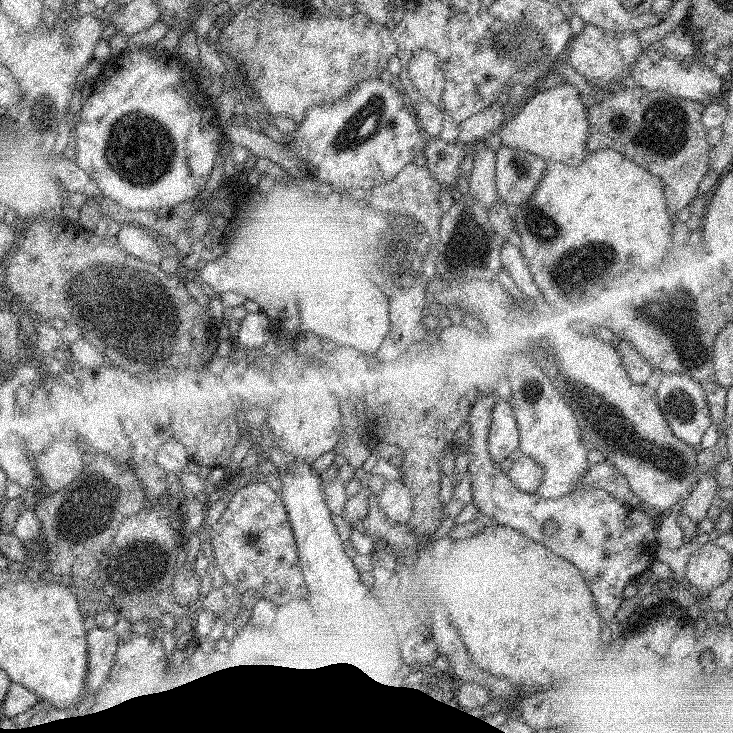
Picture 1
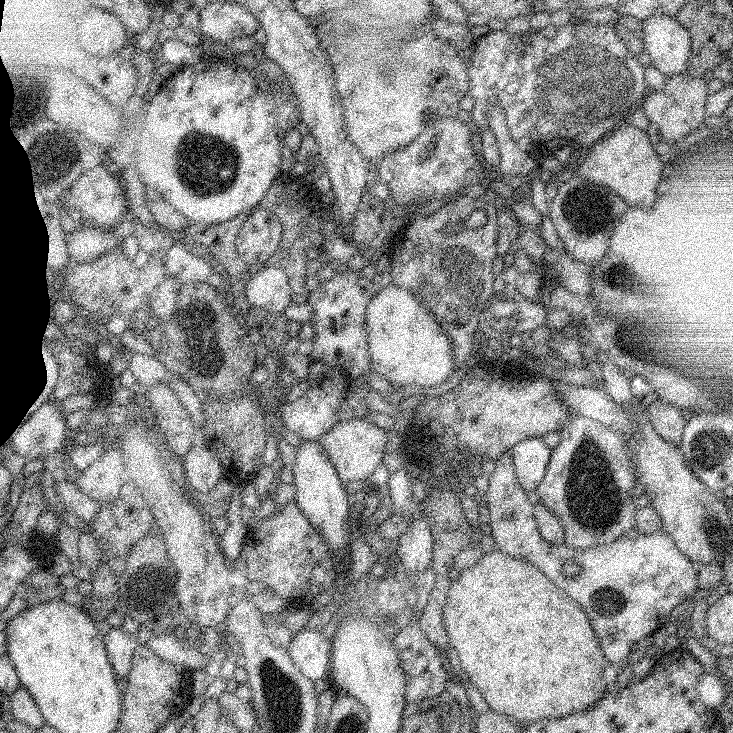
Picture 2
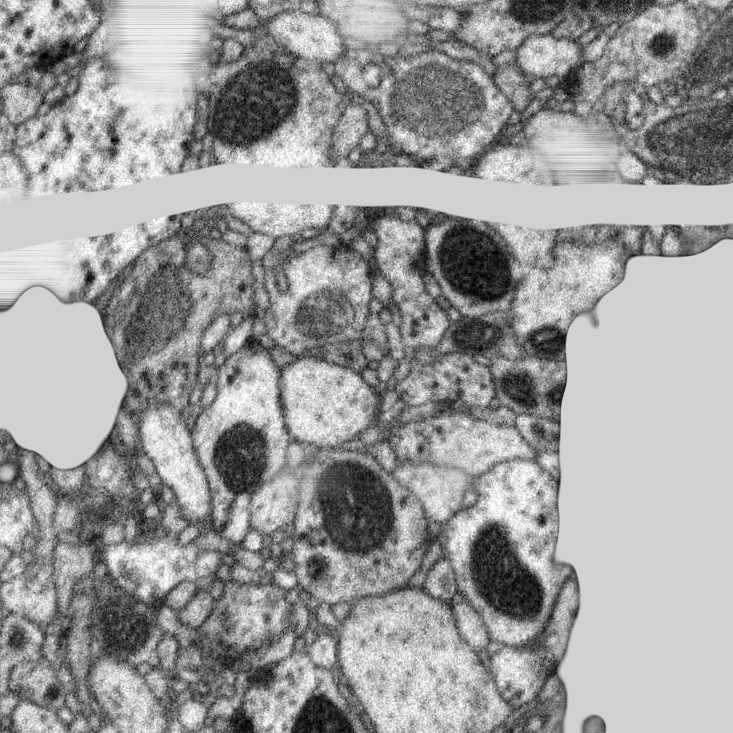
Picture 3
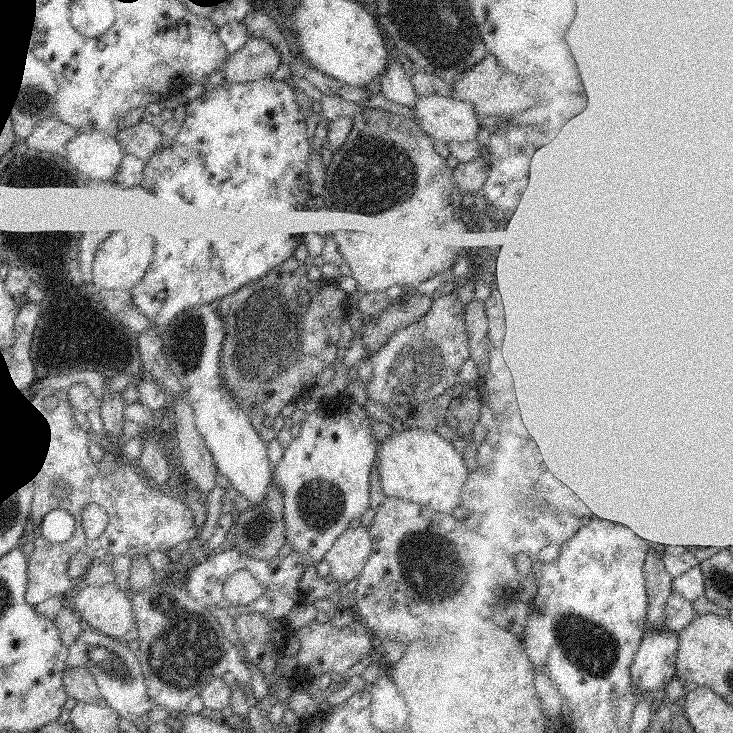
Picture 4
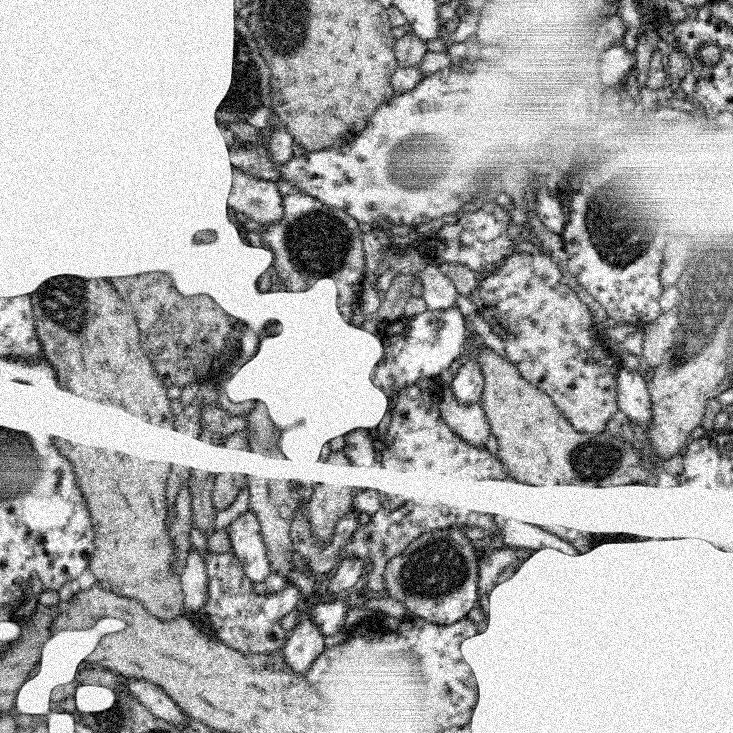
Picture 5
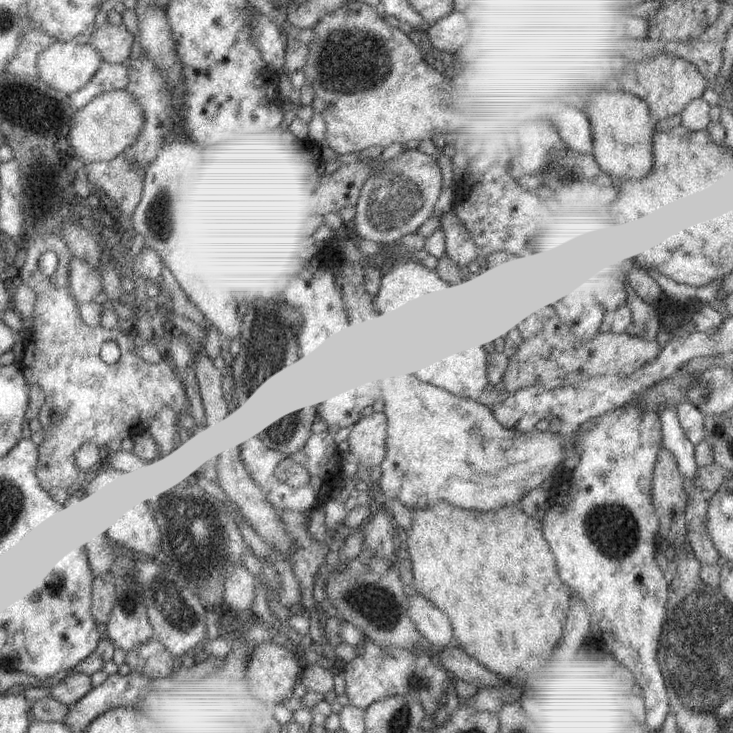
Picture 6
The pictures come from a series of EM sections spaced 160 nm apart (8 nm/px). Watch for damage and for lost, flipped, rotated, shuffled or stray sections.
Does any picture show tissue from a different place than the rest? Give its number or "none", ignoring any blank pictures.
5

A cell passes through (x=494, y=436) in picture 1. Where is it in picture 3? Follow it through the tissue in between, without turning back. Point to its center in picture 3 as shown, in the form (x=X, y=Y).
(x=440, y=489)

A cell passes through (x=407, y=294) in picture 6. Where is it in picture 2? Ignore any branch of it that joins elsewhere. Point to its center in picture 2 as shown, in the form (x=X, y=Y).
(x=406, y=346)

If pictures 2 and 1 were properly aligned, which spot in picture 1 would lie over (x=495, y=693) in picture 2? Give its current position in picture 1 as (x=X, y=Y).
(x=479, y=657)

